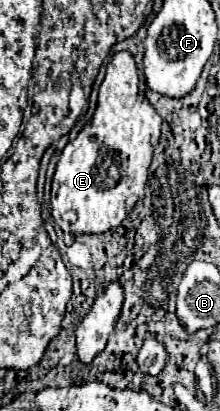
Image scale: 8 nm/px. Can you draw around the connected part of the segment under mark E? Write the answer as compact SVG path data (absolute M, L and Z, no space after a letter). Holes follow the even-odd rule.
M114 53L112 61L106 67L106 77L100 85L98 107L94 111L92 121L86 123L84 129L76 135L76 139L64 147L54 172L50 200L52 217L64 233L104 233L118 227L124 221L124 217L132 211L132 207L144 193L152 153L160 139L160 125L160 115L150 105L150 101L142 97L138 89L138 69L132 53ZM68 213L74 213L76 221L70 221Z

